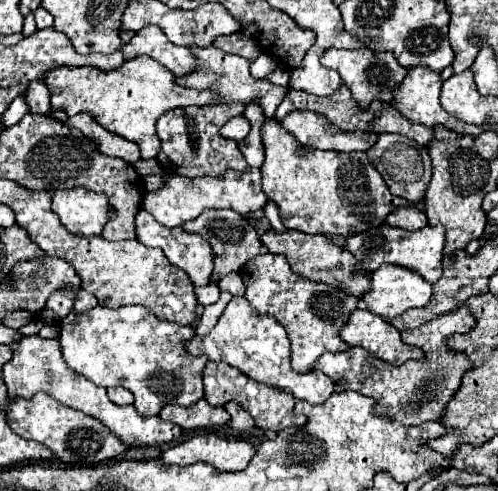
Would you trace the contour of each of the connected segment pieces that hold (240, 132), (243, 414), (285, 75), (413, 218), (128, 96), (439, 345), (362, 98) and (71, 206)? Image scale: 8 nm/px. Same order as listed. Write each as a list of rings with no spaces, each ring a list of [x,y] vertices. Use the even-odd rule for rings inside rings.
[[[238,116],[238,118],[232,118],[230,122],[226,122],[222,126],[222,136],[228,136],[236,142],[242,142],[250,132],[250,122],[246,120],[246,116]]]
[[[228,402],[226,406],[224,406],[228,412],[230,412],[230,422],[228,422],[228,426],[232,426],[232,428],[236,428],[236,430],[250,430],[250,428],[254,428],[254,420],[252,420],[252,416],[246,412],[246,410],[242,410],[238,404],[234,404],[234,402]]]
[[[278,68],[276,72],[272,72],[272,74],[268,76],[268,80],[270,80],[272,84],[276,84],[276,86],[288,86],[290,70],[286,70],[286,68]]]
[[[396,208],[386,218],[386,224],[394,226],[394,228],[398,226],[398,228],[404,228],[404,230],[420,230],[428,224],[428,220],[426,220],[424,212],[418,212],[418,208]]]
[[[138,56],[132,58],[128,62],[124,62],[120,68],[114,68],[114,72],[98,72],[98,68],[90,68],[90,66],[78,66],[78,68],[50,68],[50,72],[46,72],[46,86],[50,90],[50,104],[52,110],[62,108],[68,116],[76,116],[76,114],[90,114],[102,128],[126,138],[126,140],[134,140],[140,146],[140,154],[142,158],[156,158],[156,154],[160,152],[160,138],[156,136],[156,120],[168,112],[174,110],[178,106],[206,106],[206,104],[218,104],[218,100],[214,98],[212,92],[202,92],[202,90],[192,90],[192,88],[182,88],[178,84],[174,84],[174,76],[168,68],[160,66],[156,60],[148,58],[148,56]]]
[[[460,306],[456,312],[442,314],[420,328],[404,330],[402,340],[410,342],[412,346],[418,346],[426,352],[428,358],[422,358],[418,362],[406,362],[402,366],[390,366],[382,360],[370,356],[364,348],[348,348],[346,352],[336,354],[322,354],[318,358],[318,364],[312,370],[320,370],[326,376],[338,384],[346,384],[346,390],[356,390],[362,396],[370,396],[376,400],[376,412],[378,416],[388,416],[390,420],[398,420],[404,426],[418,426],[428,420],[440,420],[446,404],[460,388],[460,378],[466,370],[472,368],[472,362],[462,352],[450,350],[446,346],[446,340],[454,336],[456,332],[466,334],[474,328],[476,318],[470,314],[468,306]]]
[[[370,48],[326,50],[322,56],[322,64],[326,68],[334,68],[340,74],[342,82],[352,90],[352,96],[360,104],[360,108],[368,108],[372,100],[382,100],[392,104],[392,94],[406,76],[406,68],[402,68],[390,52],[372,52]]]
[[[74,188],[74,190],[56,190],[52,210],[60,216],[60,222],[68,232],[76,236],[98,236],[108,222],[108,198],[96,192],[90,192],[86,188]]]

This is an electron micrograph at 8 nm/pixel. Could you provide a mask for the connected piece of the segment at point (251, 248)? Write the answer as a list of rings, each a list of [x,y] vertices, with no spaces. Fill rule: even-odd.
[[[206,210],[198,218],[182,224],[186,232],[198,232],[202,238],[208,240],[208,244],[214,250],[214,280],[220,280],[228,272],[238,272],[250,258],[268,252],[268,248],[260,242],[256,236],[256,230],[248,224],[244,216],[232,210]]]

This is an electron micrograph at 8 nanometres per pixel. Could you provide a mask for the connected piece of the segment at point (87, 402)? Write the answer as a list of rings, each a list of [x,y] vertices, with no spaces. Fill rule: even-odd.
[[[28,336],[28,338],[20,338],[18,342],[10,344],[10,348],[12,348],[14,356],[8,364],[4,364],[4,370],[2,370],[10,400],[32,398],[36,392],[52,394],[52,398],[56,398],[58,402],[72,406],[76,410],[82,410],[84,414],[100,420],[104,426],[110,428],[110,432],[114,432],[128,446],[142,446],[142,444],[154,446],[154,444],[172,442],[174,438],[180,436],[180,426],[176,426],[172,422],[164,422],[158,416],[144,418],[136,412],[134,406],[112,404],[106,396],[106,388],[96,386],[94,382],[86,380],[84,376],[80,376],[78,372],[74,372],[72,368],[66,366],[58,338],[48,340],[48,338],[40,338],[40,336]]]

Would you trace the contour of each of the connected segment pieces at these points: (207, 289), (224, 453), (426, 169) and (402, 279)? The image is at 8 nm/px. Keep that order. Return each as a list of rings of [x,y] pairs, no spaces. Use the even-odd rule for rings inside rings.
[[[212,284],[194,288],[194,292],[196,292],[196,298],[198,298],[198,302],[200,302],[202,306],[210,306],[210,304],[214,304],[214,302],[218,300],[218,296],[220,296],[218,286],[212,286]]]
[[[214,432],[196,434],[184,444],[172,446],[164,452],[164,464],[188,466],[194,462],[210,462],[218,472],[224,470],[244,470],[256,448],[246,440],[226,440]]]
[[[380,134],[378,142],[366,152],[372,166],[382,174],[384,182],[388,184],[390,192],[396,196],[402,196],[412,202],[422,202],[424,192],[428,188],[432,170],[430,170],[430,156],[428,150],[420,144],[414,144],[414,140],[402,136],[402,134]]]
[[[384,264],[372,274],[372,288],[364,294],[364,304],[370,312],[392,320],[408,308],[420,308],[430,302],[432,284],[422,276]]]

